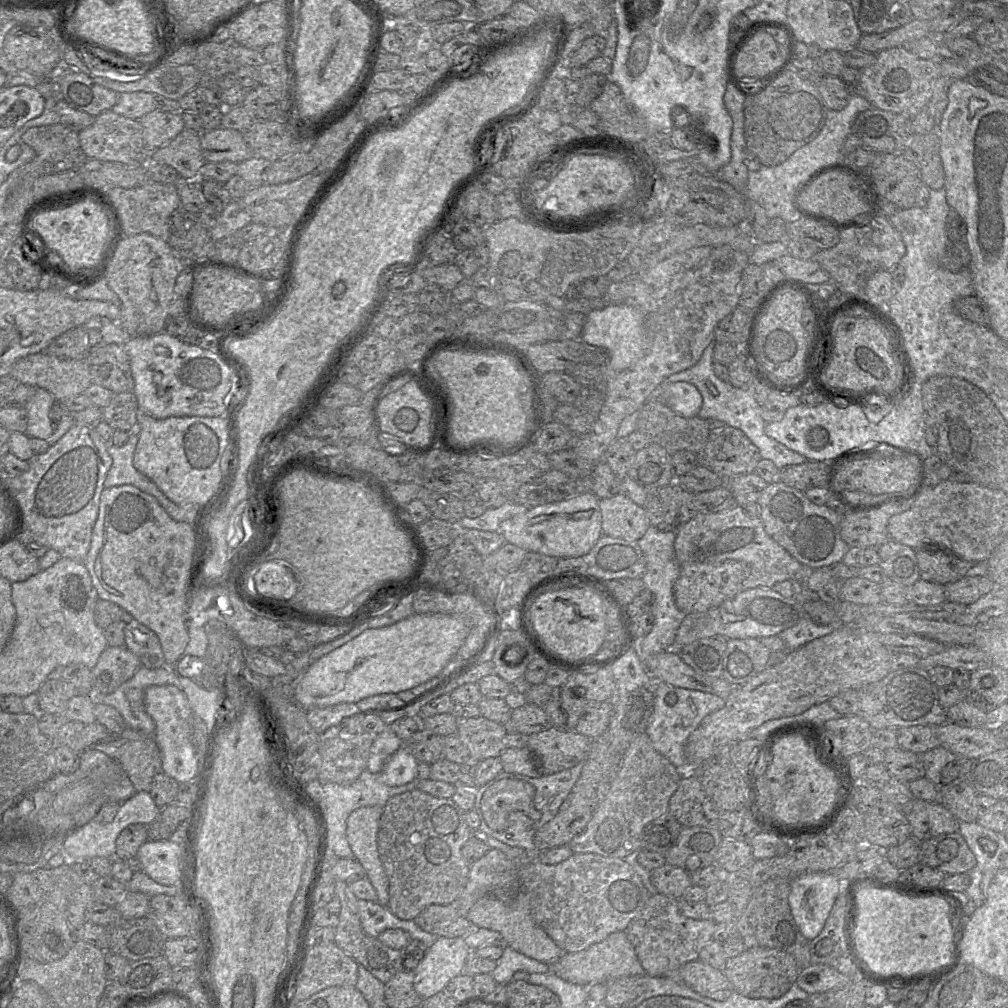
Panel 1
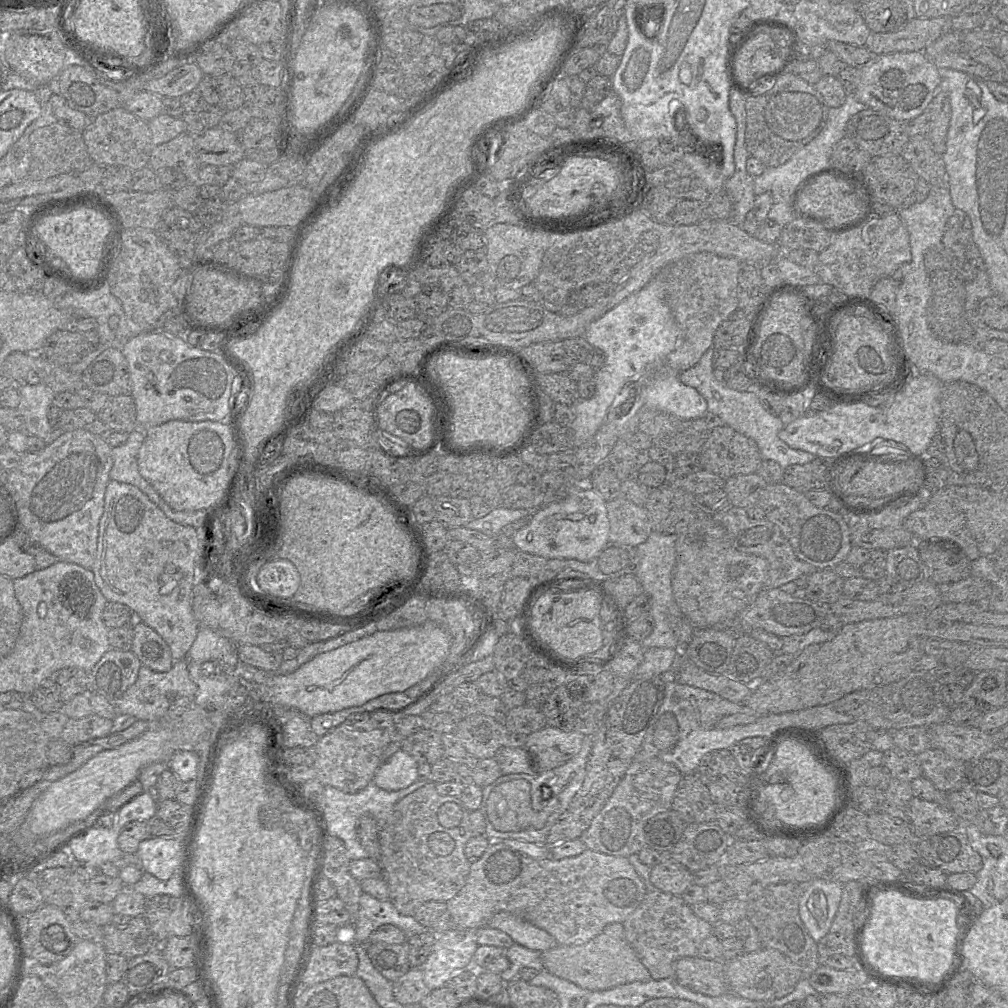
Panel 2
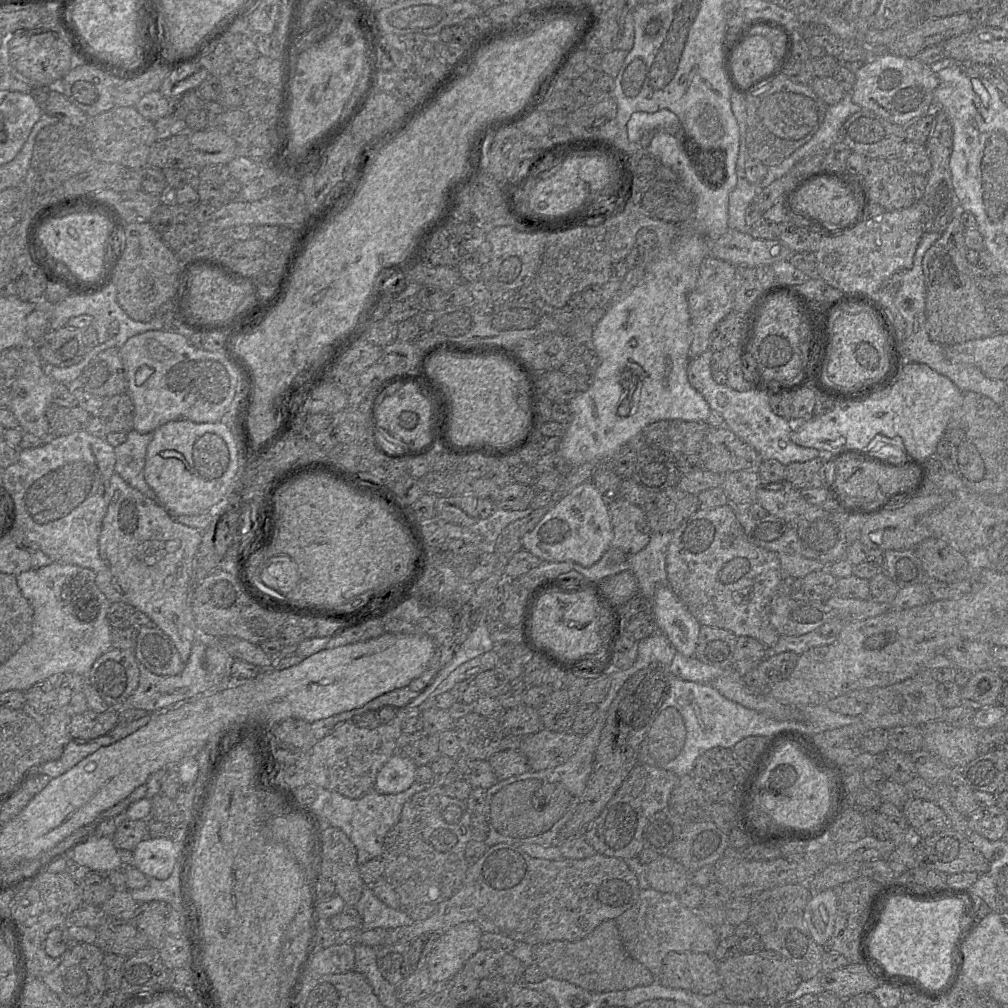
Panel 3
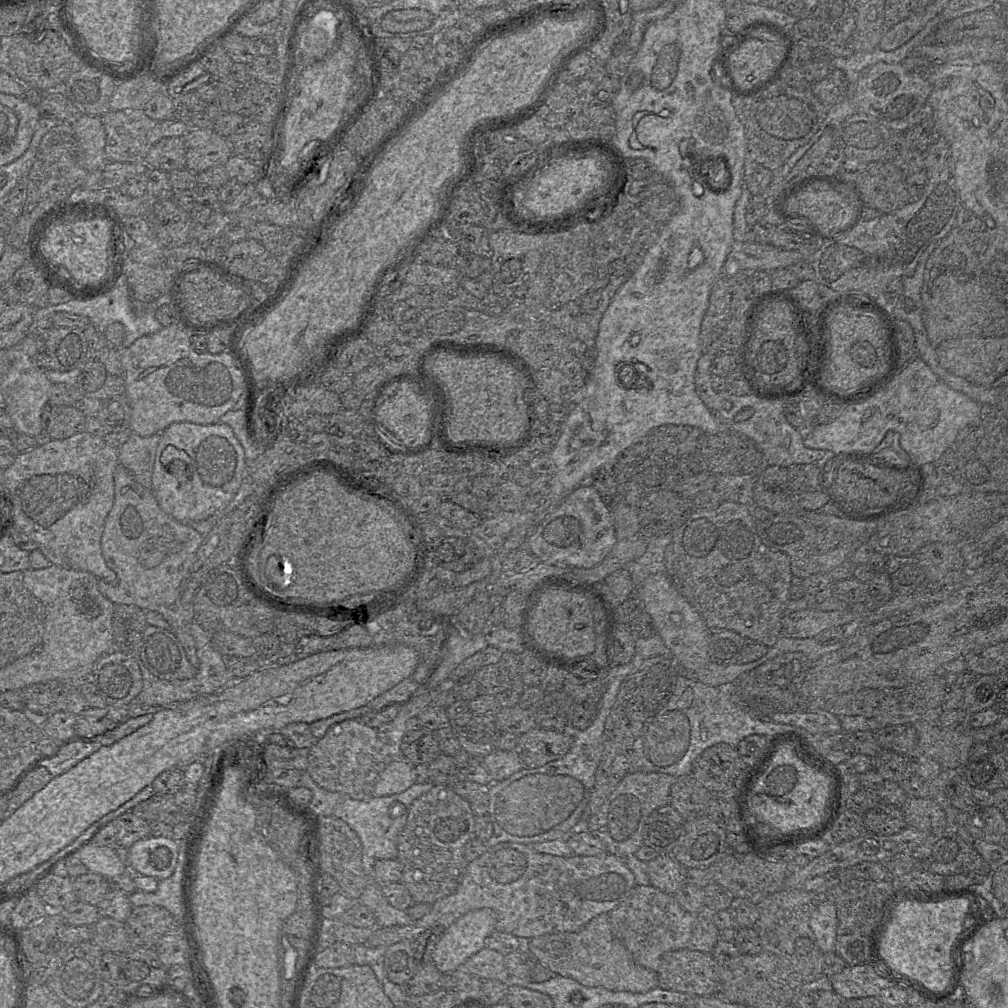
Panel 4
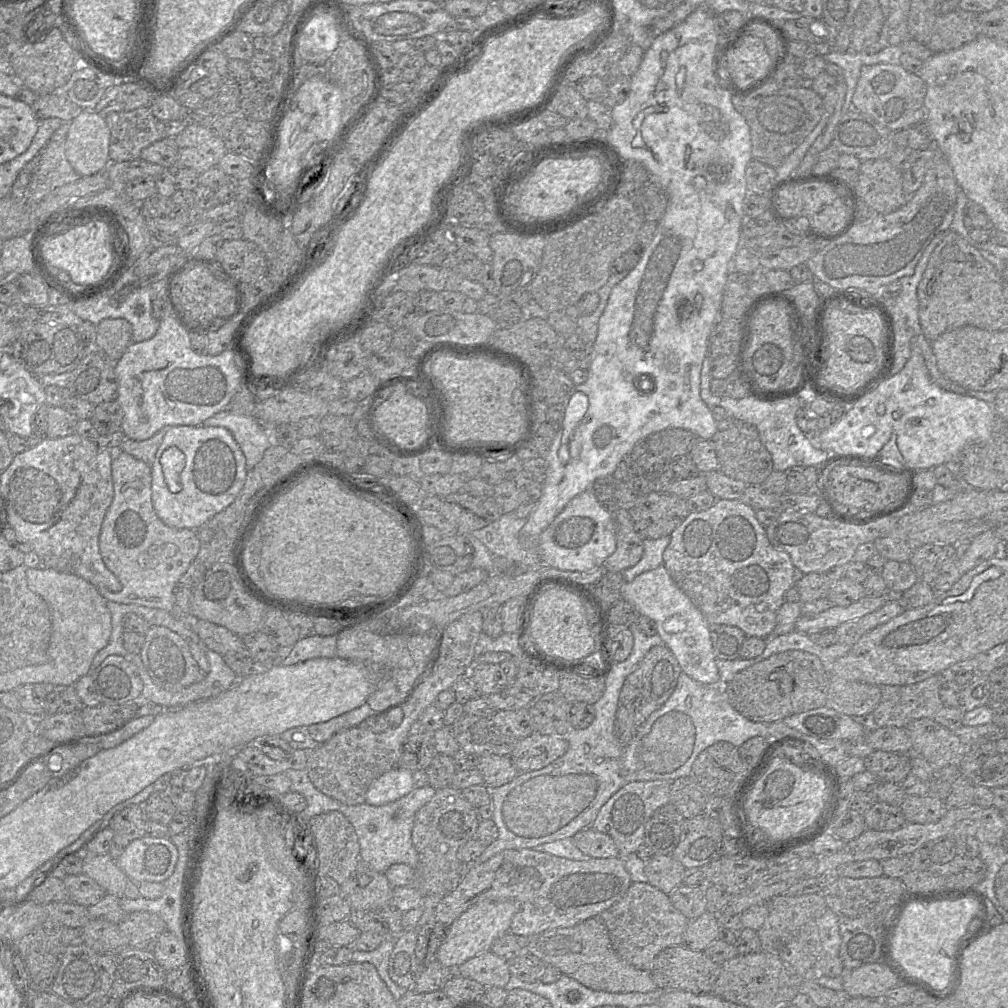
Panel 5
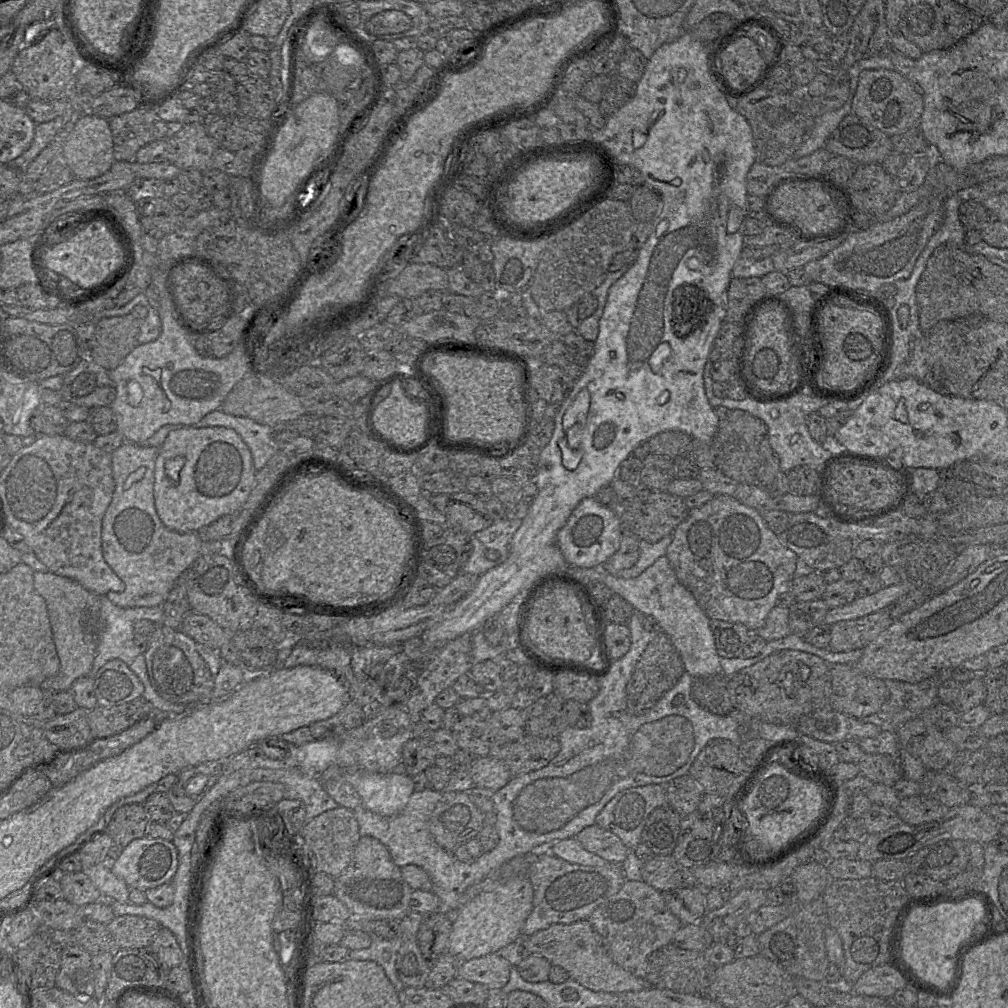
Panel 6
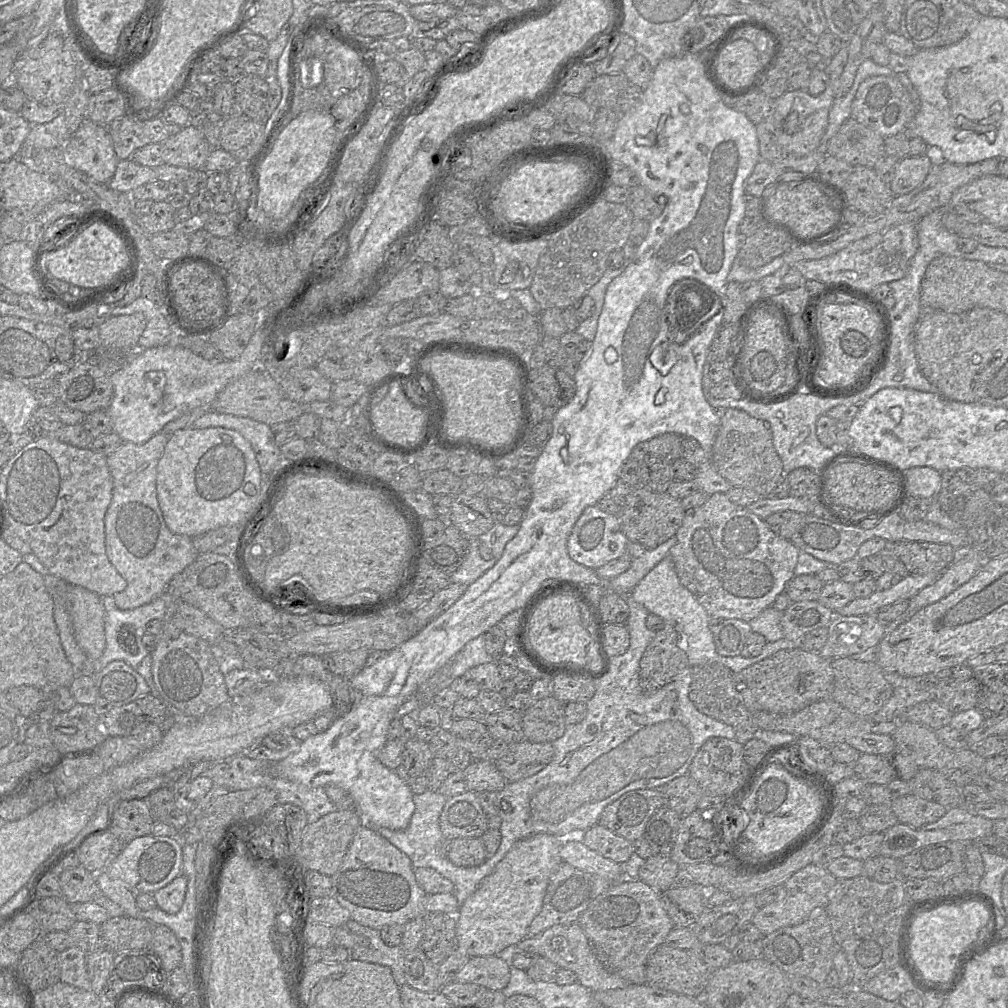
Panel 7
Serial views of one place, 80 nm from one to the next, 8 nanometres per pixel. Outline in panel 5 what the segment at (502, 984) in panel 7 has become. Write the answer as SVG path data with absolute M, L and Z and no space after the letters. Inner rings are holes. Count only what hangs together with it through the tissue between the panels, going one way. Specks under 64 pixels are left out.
M483 952L455 969L459 975L475 980L485 987L505 988L511 978L509 961L493 953Z

